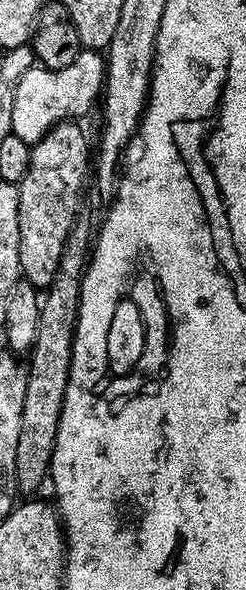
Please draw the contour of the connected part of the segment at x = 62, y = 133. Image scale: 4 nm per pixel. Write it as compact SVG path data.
M75 121L58 123L51 131L41 137L31 149L29 165L25 177L19 185L19 204L17 205L17 229L19 230L19 269L22 278L30 281L37 289L47 289L58 271L59 258L65 249L66 238L74 227L75 218L81 211L79 198L83 195L83 182L89 179L89 164L93 155L87 152L87 135Z

